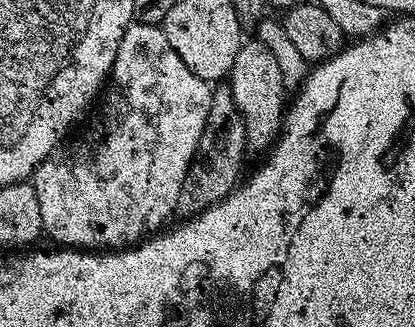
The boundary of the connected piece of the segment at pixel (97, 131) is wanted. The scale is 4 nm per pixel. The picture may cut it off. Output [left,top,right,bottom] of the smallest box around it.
[34,21,212,252]

